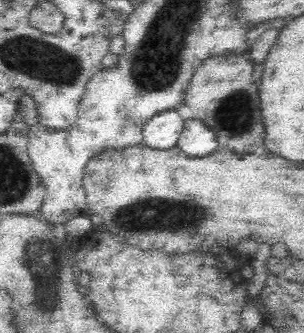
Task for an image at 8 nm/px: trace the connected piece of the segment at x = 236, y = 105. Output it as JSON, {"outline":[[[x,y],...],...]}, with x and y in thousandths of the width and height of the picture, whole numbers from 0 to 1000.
{"outline":[[[734,162],[730,168],[684,177],[645,207],[638,231],[612,267],[609,309],[625,324],[625,351],[658,360],[704,399],[717,447],[753,450],[793,462],[832,462],[842,447],[875,441],[875,354],[862,336],[855,273],[845,246],[829,237],[832,195],[816,183],[813,168]]]}

